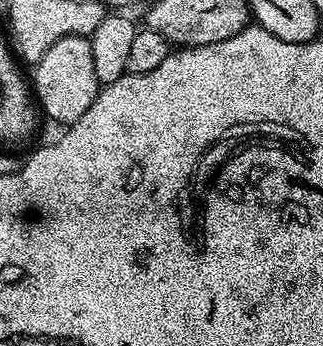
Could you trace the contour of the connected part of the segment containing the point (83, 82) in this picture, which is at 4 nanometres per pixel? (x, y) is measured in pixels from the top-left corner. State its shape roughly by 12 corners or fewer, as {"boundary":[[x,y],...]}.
{"boundary":[[89,37],[56,39],[32,69],[47,118],[80,119],[100,86]]}

